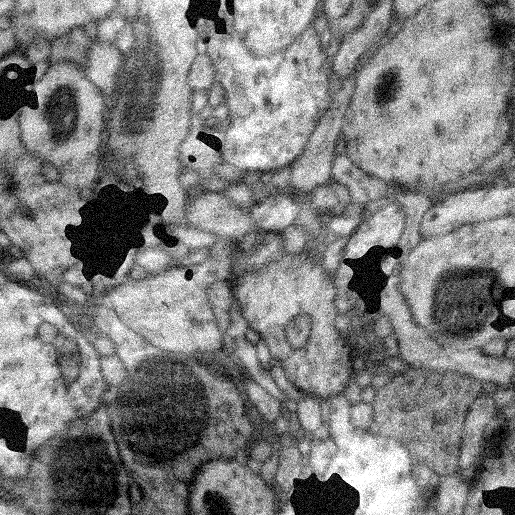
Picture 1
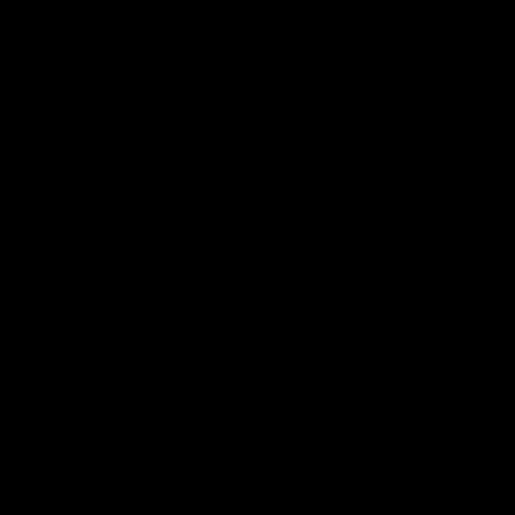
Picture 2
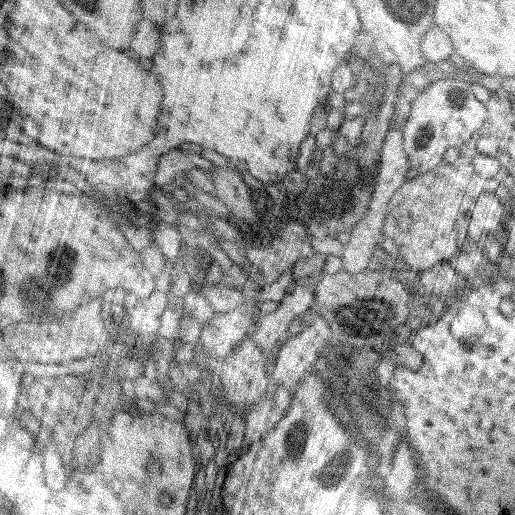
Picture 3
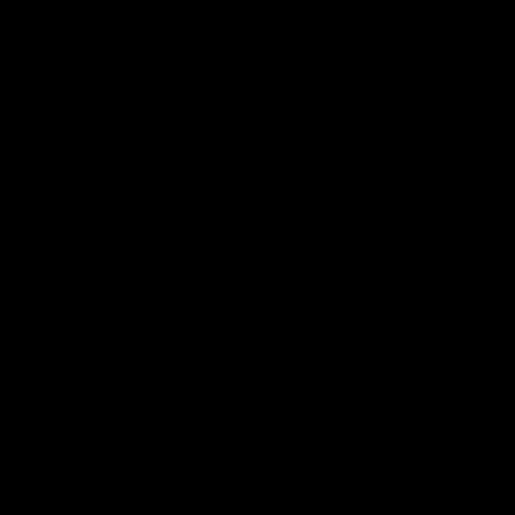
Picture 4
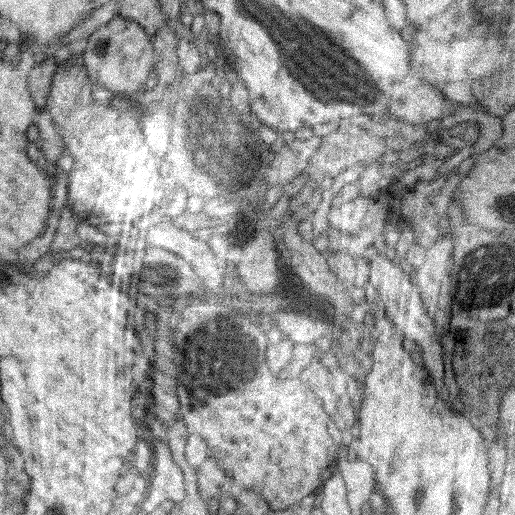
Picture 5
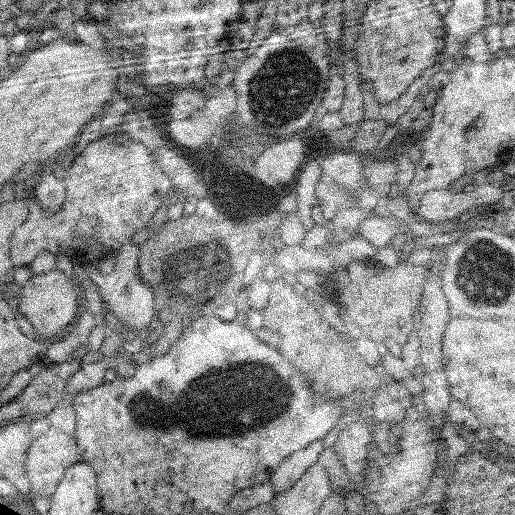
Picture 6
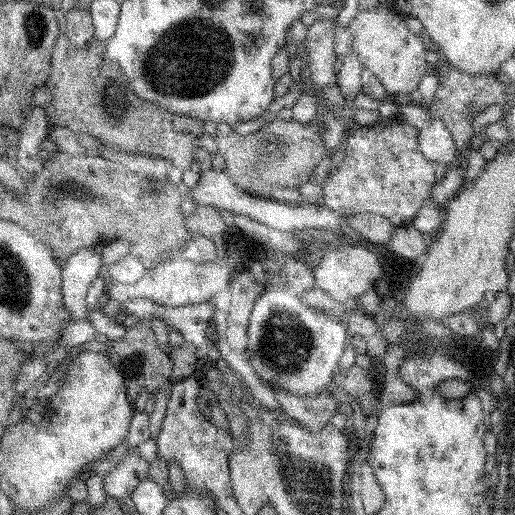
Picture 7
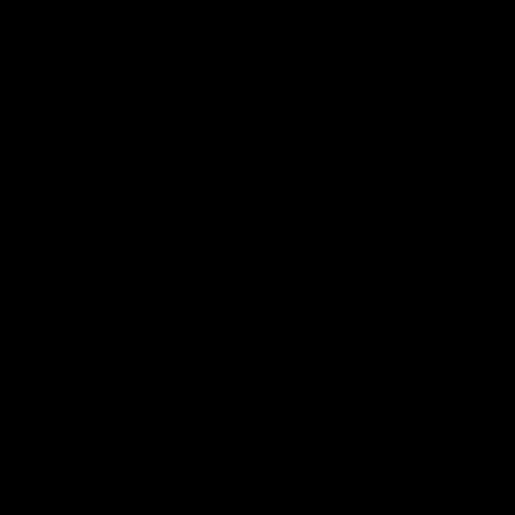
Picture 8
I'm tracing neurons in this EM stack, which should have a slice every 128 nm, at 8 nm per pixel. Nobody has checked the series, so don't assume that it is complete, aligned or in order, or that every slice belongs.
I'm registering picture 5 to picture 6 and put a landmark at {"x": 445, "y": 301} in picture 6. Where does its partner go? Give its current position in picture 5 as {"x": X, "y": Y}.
{"x": 472, "y": 224}

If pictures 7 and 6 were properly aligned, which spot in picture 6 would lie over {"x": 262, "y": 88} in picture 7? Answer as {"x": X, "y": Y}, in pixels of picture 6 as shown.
{"x": 177, "y": 345}

